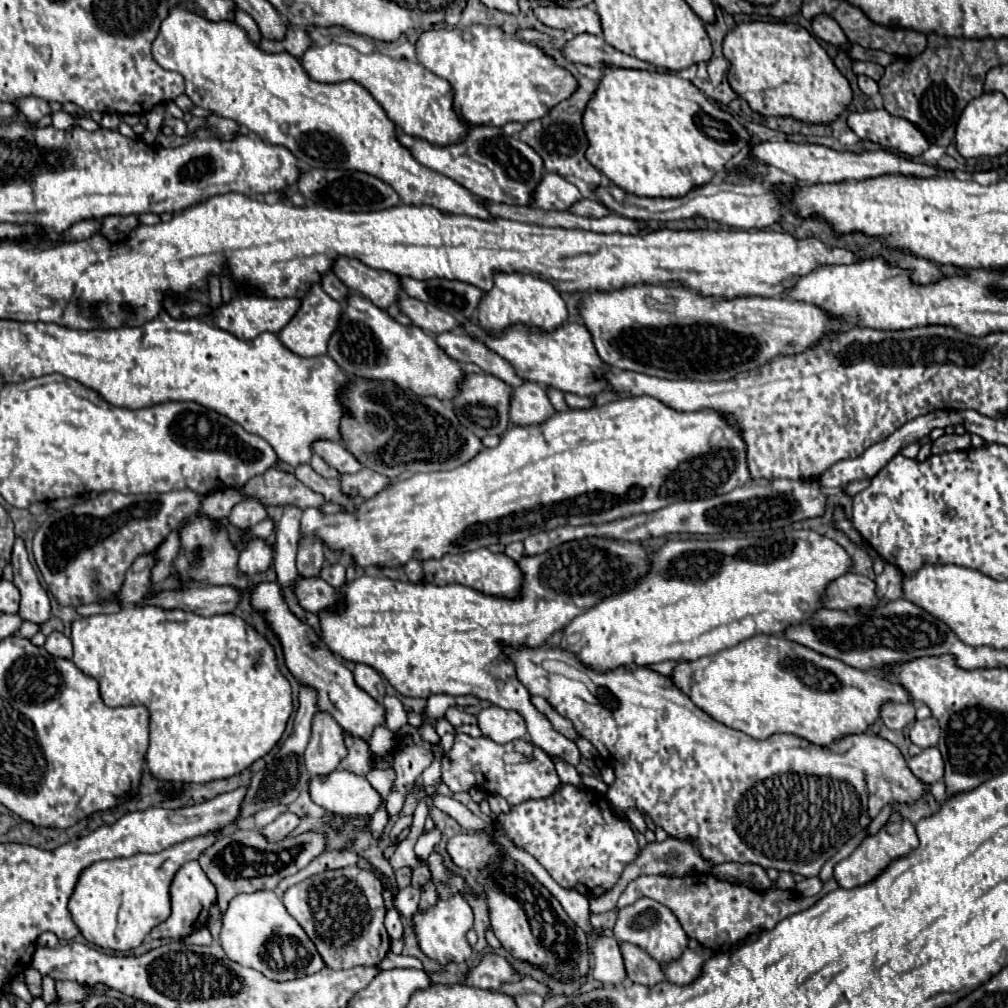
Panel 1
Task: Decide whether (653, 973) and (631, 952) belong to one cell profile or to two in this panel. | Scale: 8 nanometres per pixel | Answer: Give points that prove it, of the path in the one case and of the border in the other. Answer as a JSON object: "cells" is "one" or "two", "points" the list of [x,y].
{"cells":"one","points":[[645,959]]}

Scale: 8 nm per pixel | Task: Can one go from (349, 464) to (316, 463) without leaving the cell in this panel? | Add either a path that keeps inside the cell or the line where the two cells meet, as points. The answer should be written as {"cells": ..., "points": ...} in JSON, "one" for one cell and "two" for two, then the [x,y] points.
{"cells":"two","points":[[313,454],[319,455],[330,467],[334,467],[340,473],[340,477]]}

